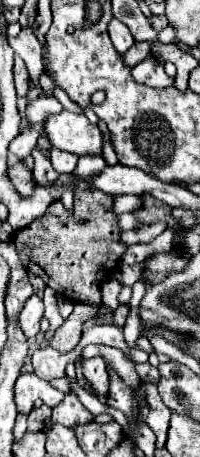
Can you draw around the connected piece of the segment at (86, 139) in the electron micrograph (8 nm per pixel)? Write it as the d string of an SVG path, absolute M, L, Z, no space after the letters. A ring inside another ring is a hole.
M59 112L43 122L45 136L53 148L73 154L101 154L101 130L93 126L85 114Z

